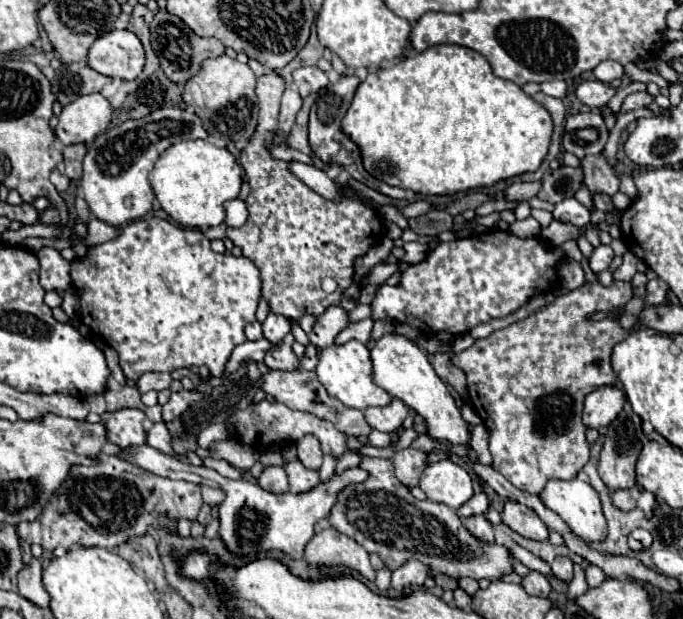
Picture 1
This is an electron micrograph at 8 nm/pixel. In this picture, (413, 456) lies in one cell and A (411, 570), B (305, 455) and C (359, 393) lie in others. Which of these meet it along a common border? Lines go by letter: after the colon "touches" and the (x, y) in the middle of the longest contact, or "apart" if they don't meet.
A: apart
B: apart
C: apart

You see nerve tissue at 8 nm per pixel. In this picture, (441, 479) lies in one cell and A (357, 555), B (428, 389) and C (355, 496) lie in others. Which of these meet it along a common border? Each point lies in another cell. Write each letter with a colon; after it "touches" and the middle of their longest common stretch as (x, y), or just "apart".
A: apart
B: apart
C: touches (441, 503)

